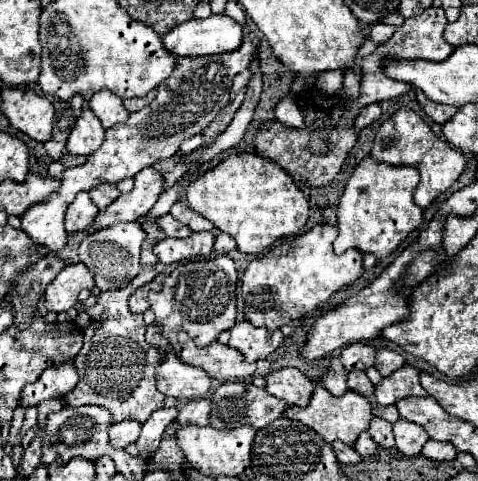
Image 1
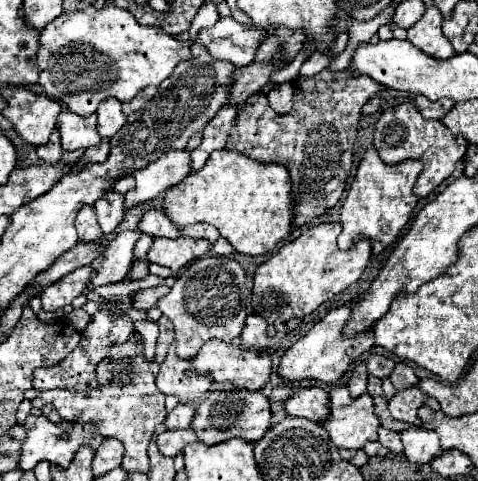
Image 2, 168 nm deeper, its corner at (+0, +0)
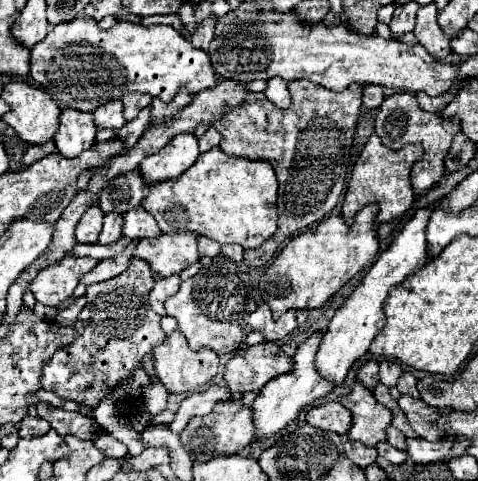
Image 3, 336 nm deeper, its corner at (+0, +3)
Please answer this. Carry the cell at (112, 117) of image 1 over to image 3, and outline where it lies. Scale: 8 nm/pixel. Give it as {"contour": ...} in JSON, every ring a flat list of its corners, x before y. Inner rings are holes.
{"contour":[[111,100,93,110,93,120,97,128,111,128,119,130,127,120,123,118,123,104,119,100]]}

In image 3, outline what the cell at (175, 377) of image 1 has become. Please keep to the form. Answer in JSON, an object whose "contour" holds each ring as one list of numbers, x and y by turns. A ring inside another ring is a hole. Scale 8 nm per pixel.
{"contour":[[179,330,167,334,165,336,165,342,159,344,157,348,153,348,153,362,155,362,155,374,157,374,159,382,169,392,197,392,219,370,219,356,213,350,209,350,209,348,191,350]]}

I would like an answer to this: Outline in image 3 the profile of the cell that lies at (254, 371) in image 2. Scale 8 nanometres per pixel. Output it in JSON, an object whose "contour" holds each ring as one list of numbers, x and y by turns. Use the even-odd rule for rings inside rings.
{"contour":[[263,342,251,346,245,356,233,356,225,366,225,382,233,394,257,392,265,382,279,374,293,370,293,358,287,356,277,344]]}

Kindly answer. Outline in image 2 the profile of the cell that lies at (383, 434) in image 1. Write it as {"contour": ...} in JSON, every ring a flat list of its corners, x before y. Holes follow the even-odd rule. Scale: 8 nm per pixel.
{"contour":[[379,427,379,443,383,447,387,447,391,453,401,453,403,451,403,445,401,445,401,439,399,439,399,433,397,431]]}

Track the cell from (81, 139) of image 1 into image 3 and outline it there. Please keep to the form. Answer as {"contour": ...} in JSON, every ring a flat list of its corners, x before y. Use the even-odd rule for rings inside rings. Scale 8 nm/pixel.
{"contour":[[67,108,59,116,59,128,55,132,57,152,65,158,75,158,83,150,93,148,95,144,95,122,91,112,81,112]]}

